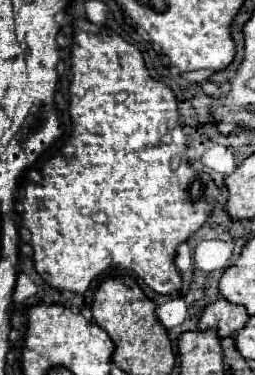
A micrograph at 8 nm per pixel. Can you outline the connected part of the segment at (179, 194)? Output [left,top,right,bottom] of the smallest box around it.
[19,17,219,295]

